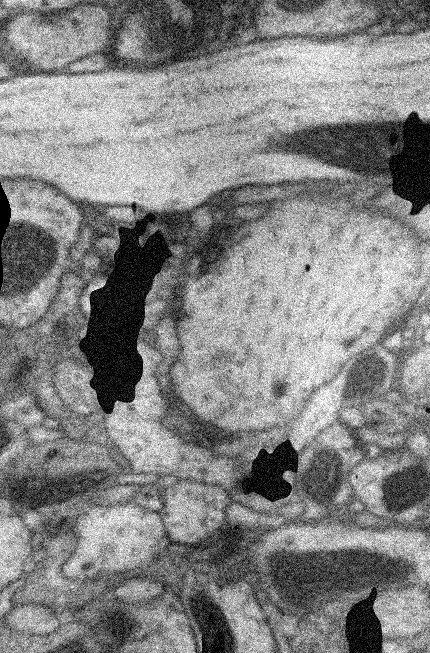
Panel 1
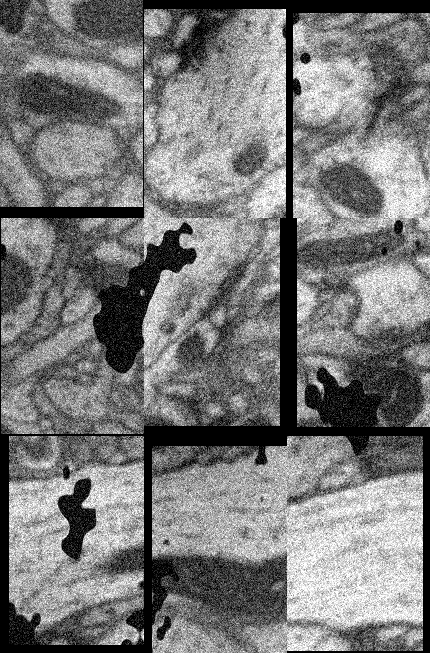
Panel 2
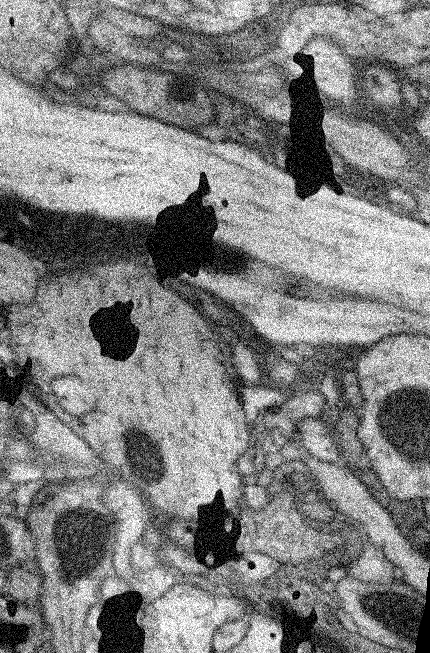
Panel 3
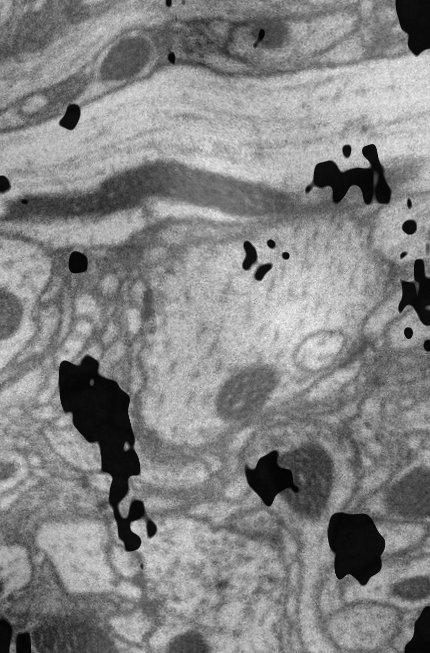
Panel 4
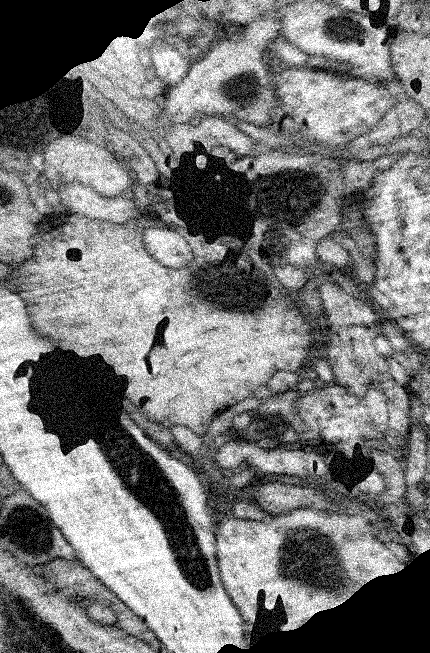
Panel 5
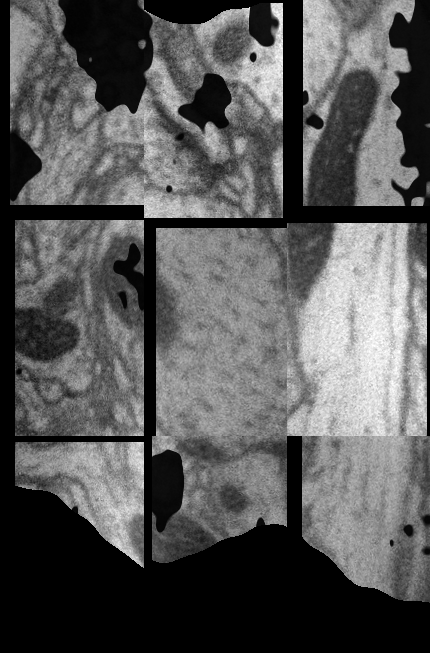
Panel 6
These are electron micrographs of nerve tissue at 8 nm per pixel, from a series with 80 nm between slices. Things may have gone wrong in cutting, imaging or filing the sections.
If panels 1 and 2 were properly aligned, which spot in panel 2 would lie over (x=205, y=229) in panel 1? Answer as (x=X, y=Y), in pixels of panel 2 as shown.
(x=191, y=29)

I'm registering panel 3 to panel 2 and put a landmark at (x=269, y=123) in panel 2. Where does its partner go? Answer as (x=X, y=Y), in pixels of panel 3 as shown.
(x=134, y=425)

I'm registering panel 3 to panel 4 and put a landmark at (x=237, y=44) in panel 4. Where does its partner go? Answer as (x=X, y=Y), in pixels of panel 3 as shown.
(x=200, y=105)

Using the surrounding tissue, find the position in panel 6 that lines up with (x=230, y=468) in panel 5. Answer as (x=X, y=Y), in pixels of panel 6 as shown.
(x=236, y=151)

